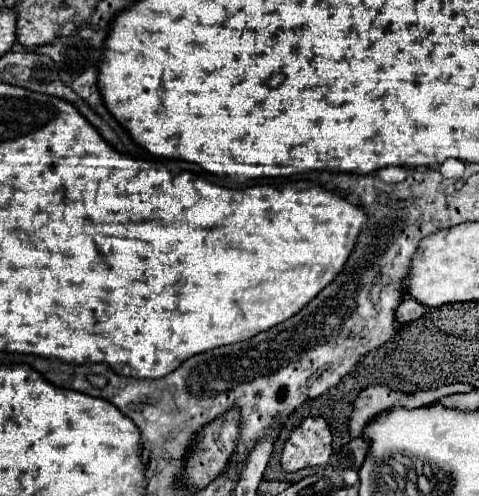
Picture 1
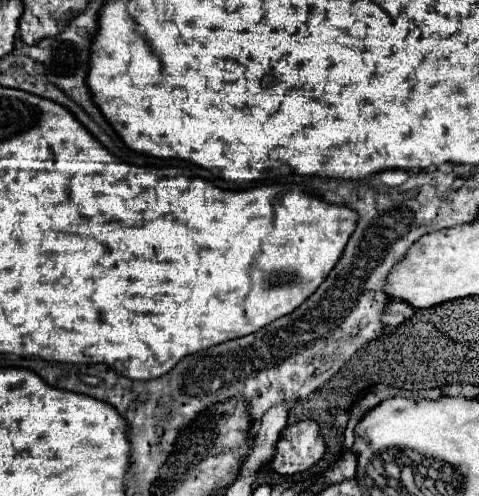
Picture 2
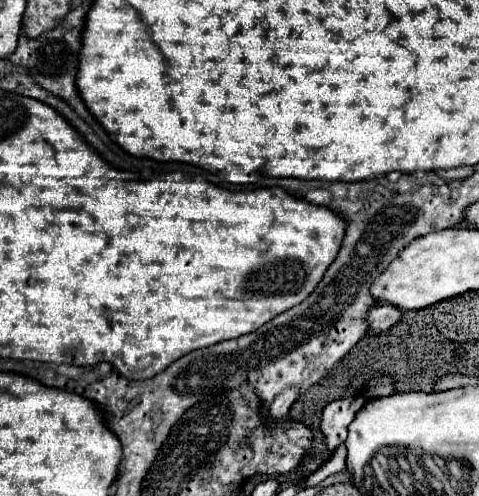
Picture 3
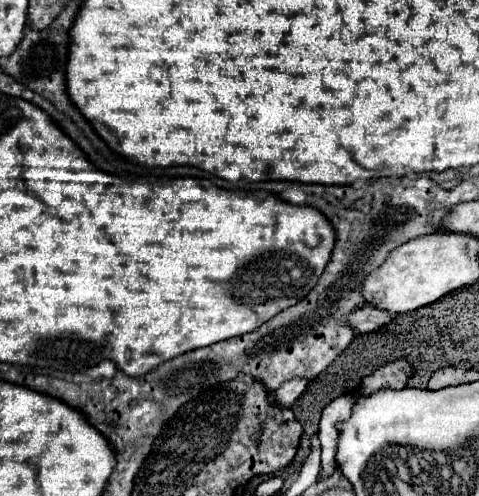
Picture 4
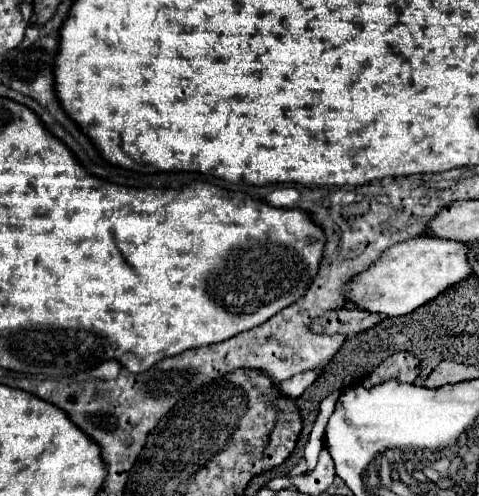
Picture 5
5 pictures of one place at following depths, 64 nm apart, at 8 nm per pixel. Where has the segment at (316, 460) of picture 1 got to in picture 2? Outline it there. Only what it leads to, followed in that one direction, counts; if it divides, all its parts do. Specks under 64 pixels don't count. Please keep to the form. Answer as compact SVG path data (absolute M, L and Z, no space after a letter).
M304 420L294 426L286 426L280 432L276 452L268 464L272 464L274 472L290 476L312 468L318 460L322 460L324 450L326 444L320 436L318 424L314 420Z

